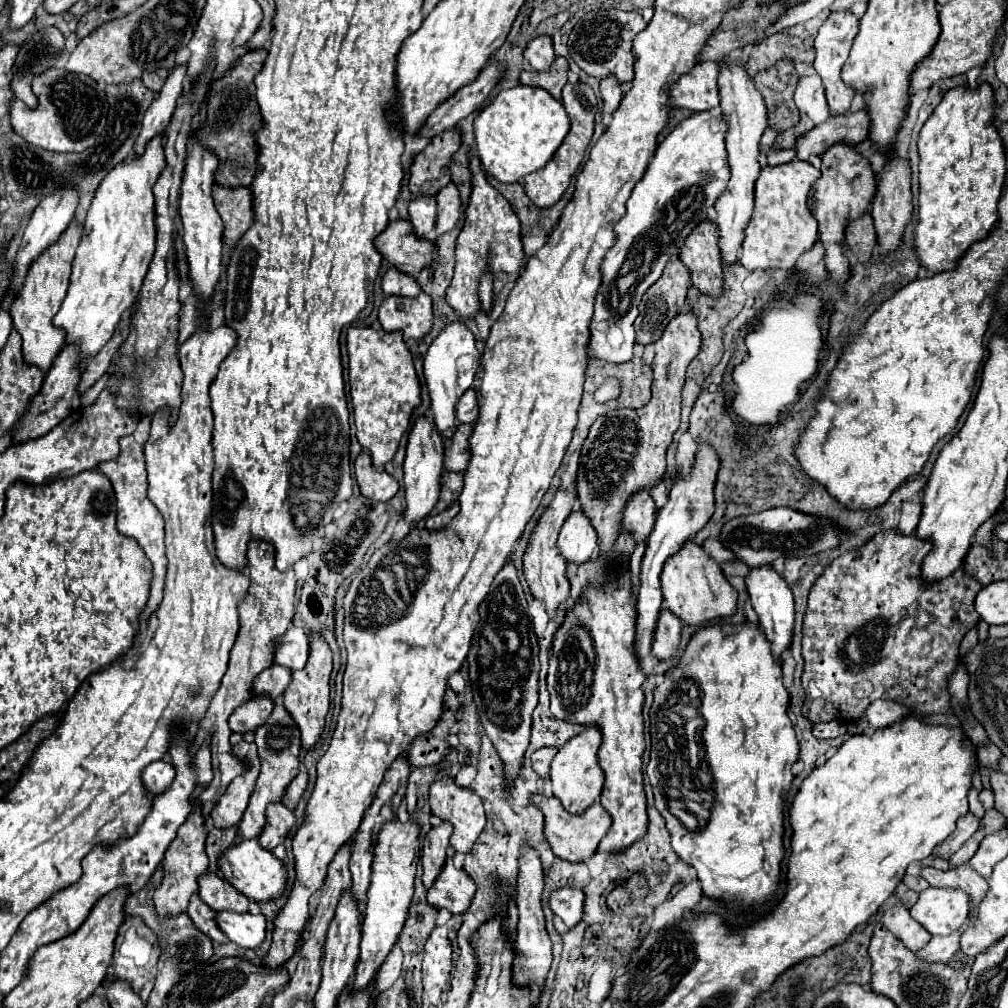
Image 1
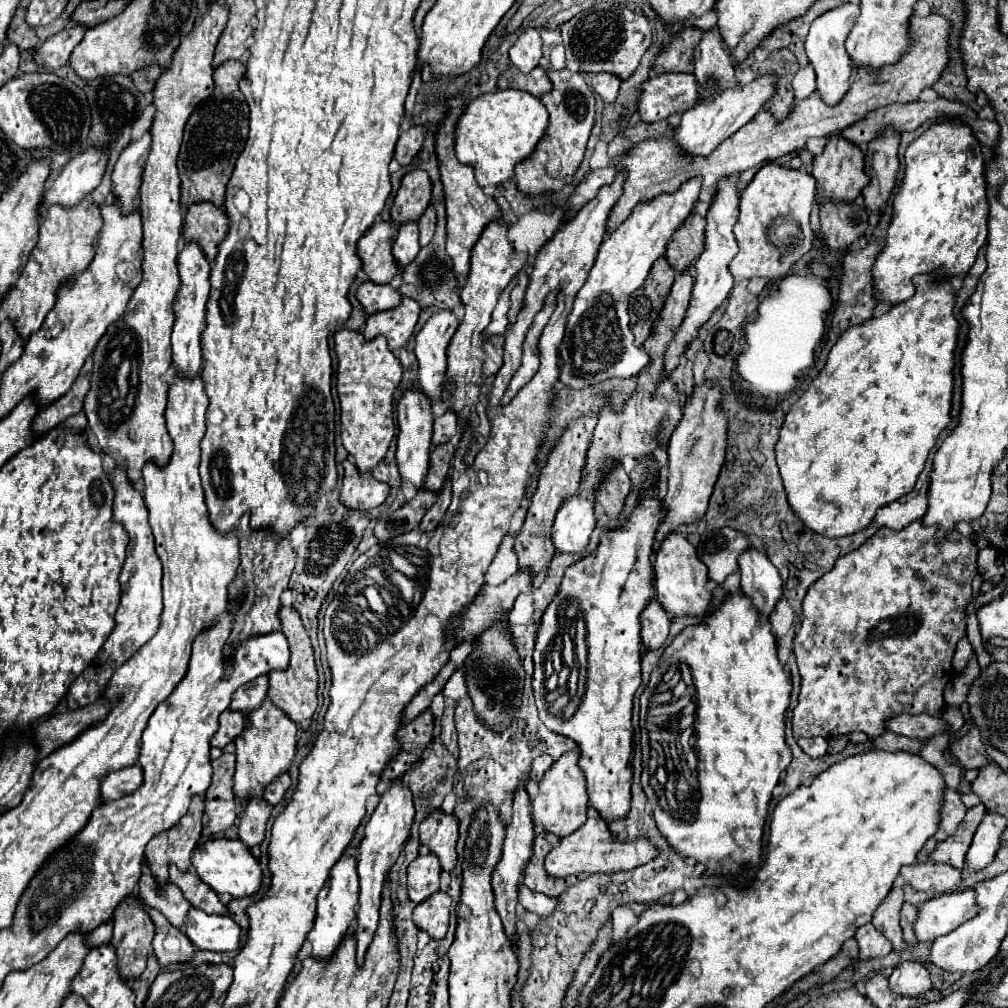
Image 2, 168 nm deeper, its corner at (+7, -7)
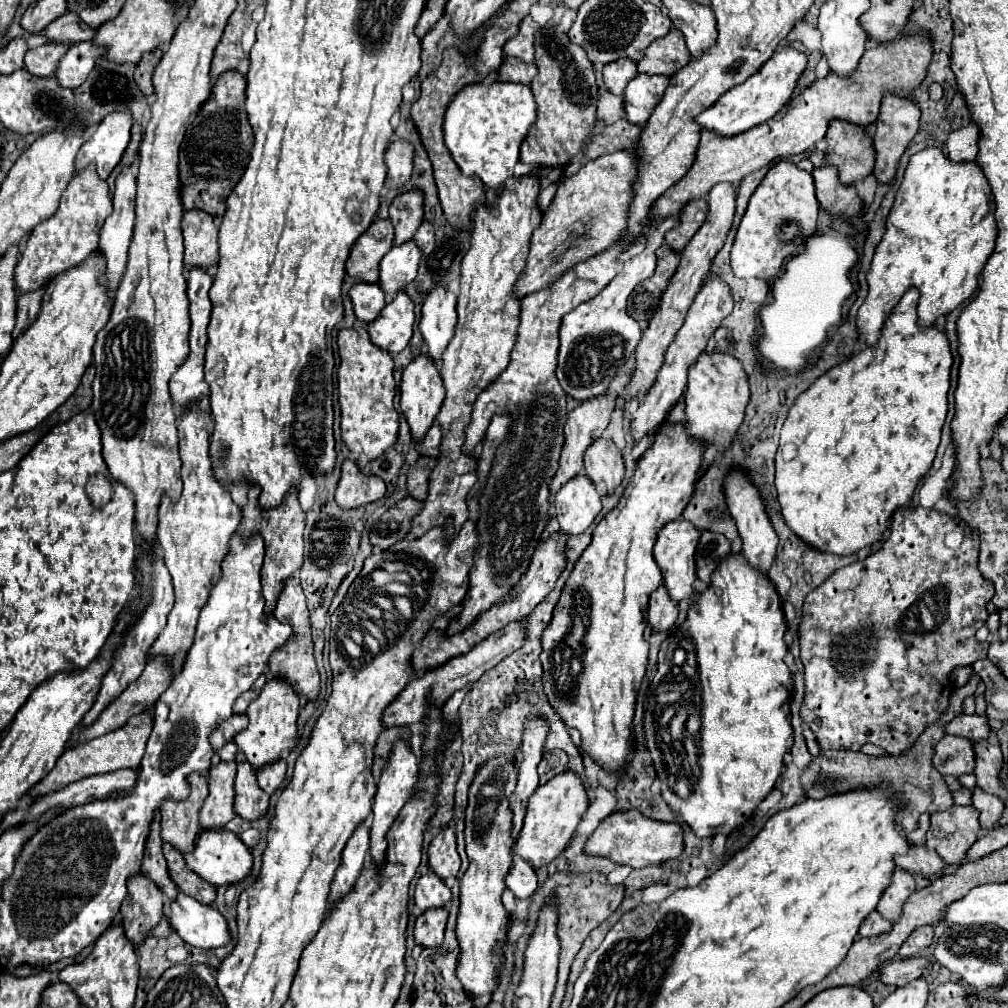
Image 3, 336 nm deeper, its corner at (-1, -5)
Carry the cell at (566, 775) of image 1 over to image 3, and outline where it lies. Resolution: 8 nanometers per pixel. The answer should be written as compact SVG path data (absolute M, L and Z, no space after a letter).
M566 769L560 775L552 777L546 785L538 787L528 803L528 813L524 819L524 827L518 835L518 841L514 845L514 853L528 859L534 867L550 863L554 857L558 857L564 847L568 845L574 829L582 821L586 809L590 805L590 799L586 795L586 787L582 779Z

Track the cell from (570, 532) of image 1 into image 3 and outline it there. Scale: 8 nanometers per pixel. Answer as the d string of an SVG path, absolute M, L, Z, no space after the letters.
M584 473L570 479L554 497L554 515L560 523L560 531L570 537L582 535L600 511L600 495Z

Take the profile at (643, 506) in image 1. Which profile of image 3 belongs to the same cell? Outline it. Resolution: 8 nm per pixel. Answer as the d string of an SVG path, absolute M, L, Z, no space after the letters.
M596 439L584 455L584 469L586 475L594 483L604 483L606 493L614 493L616 487L624 479L624 459L622 453L616 449L614 441L610 439Z

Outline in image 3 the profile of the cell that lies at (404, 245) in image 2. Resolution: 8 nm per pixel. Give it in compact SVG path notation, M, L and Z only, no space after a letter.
M414 241L394 245L390 253L384 255L380 263L380 285L386 291L388 297L394 297L398 291L402 291L410 281L414 281L418 263L420 263L422 251Z

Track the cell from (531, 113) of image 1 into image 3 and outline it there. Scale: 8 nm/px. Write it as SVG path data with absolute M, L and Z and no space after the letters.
M492 83L468 85L452 101L444 119L444 141L464 175L478 175L486 187L498 189L514 175L520 145L538 119L536 101L528 85Z

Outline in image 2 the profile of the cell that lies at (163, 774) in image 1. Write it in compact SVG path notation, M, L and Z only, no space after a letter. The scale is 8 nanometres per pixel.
M138 765L124 767L120 771L114 771L114 773L106 775L106 779L102 779L100 797L104 801L118 799L118 797L134 791L134 787L138 787L138 783L142 783L142 769Z

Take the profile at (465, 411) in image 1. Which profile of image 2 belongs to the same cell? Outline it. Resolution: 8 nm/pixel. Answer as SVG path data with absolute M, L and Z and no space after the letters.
M446 411L442 417L434 421L434 435L432 445L442 445L452 441L452 437L458 435L458 419L454 419L452 411Z

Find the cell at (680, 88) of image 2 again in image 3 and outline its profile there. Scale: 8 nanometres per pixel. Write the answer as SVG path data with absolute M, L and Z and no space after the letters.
M636 75L626 91L626 119L634 125L646 125L650 119L650 111L654 111L656 103L662 99L666 87L670 85L670 77L658 77L658 75Z

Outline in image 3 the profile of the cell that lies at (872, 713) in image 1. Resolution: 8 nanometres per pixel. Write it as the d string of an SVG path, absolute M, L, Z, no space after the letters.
M958 715L954 717L954 721L946 723L946 735L958 735L958 737L966 737L972 741L980 741L988 737L988 721L980 715Z

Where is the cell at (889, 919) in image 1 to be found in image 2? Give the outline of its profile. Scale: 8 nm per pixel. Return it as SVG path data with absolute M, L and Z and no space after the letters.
M894 885L888 897L878 905L874 911L872 925L882 931L894 945L894 949L902 951L906 949L906 943L902 941L902 927L900 927L900 909L904 903L904 891L902 885Z

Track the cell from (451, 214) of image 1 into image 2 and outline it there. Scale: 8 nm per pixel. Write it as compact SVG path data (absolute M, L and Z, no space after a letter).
M428 207L424 211L424 215L418 221L418 229L420 229L420 247L426 247L434 235L434 227L436 227L436 211L434 207Z

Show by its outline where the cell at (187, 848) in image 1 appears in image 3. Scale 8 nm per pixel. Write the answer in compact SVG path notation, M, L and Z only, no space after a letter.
M192 773L188 777L190 785L192 785L192 793L186 801L180 801L176 805L172 805L168 809L168 803L162 805L160 813L162 813L162 839L166 843L170 843L174 849L178 849L180 853L186 853L190 849L194 849L194 841L198 837L200 829L200 821L198 821L198 813L204 805L204 797L208 795L208 785L206 785L206 777L200 777L198 773Z

